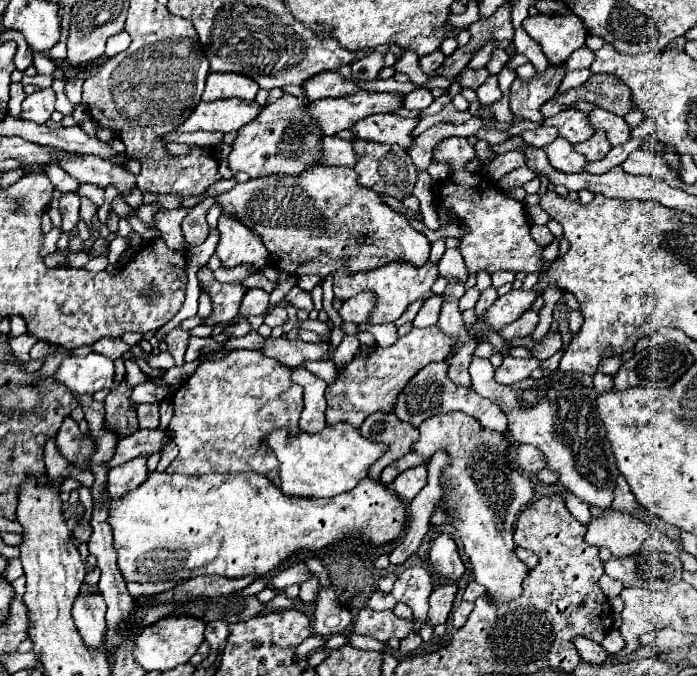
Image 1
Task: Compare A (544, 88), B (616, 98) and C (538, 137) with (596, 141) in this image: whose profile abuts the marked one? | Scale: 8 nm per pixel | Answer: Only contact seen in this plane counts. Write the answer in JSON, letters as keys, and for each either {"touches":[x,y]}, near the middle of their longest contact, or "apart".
{"A":"apart","B":"apart","C":"apart"}

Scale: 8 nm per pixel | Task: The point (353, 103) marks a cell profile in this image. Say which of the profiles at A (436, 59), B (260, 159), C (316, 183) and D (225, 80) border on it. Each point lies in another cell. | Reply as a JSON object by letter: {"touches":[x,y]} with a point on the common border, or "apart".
{"A":"apart","B":{"touches":[312,119]},"C":"apart","D":"apart"}

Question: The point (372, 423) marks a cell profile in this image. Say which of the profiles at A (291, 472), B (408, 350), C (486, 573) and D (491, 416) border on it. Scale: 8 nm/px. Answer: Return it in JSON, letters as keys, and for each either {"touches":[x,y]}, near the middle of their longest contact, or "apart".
{"A":{"touches":[374,441]},"B":{"touches":[372,413]},"C":{"touches":[416,438]},"D":{"touches":[404,421]}}

